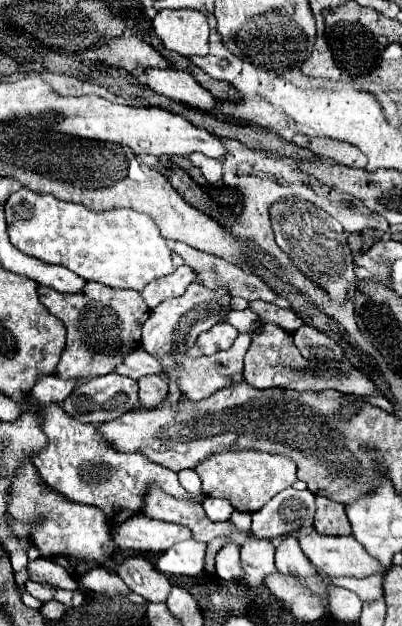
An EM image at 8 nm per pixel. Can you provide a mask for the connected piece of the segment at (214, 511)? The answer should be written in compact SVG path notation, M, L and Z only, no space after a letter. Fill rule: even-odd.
M205 496L203 508L205 508L205 512L207 512L207 516L209 516L211 520L229 520L229 516L231 516L231 512L233 512L229 500L213 498L213 496Z

